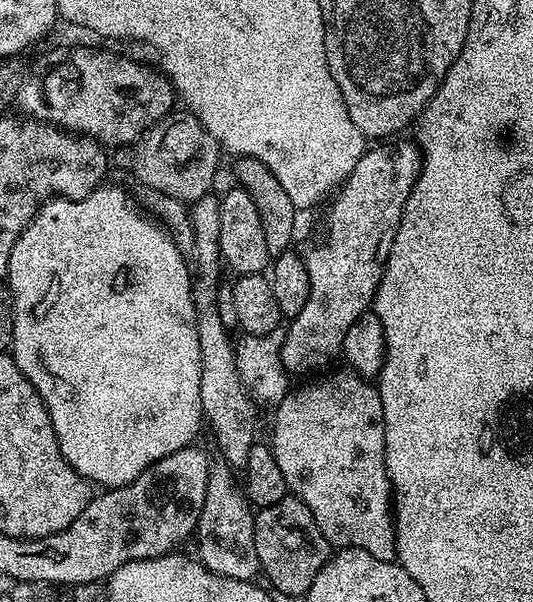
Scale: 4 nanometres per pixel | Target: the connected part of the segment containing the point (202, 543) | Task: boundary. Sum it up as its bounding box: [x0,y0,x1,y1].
[197,464,260,581]

